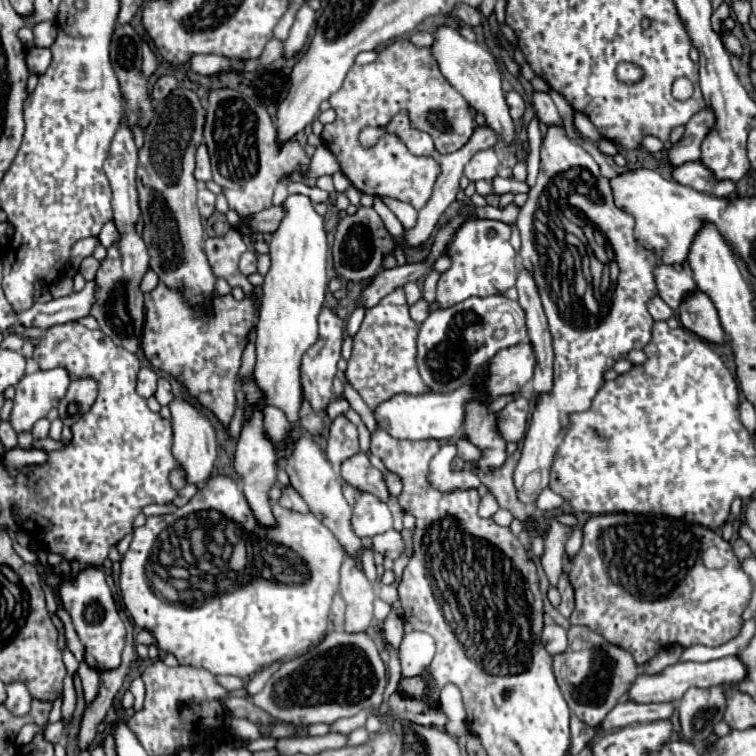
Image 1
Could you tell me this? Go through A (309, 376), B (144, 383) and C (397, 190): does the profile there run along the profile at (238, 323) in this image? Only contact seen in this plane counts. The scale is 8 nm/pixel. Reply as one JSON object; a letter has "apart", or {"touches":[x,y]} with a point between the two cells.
{"A":"apart","B":{"touches":[155,368]},"C":"apart"}

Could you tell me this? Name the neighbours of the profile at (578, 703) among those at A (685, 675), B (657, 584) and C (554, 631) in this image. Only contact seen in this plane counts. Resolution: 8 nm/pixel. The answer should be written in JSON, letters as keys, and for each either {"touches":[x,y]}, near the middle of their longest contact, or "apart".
{"A":{"touches":[650,673]},"B":{"touches":[622,647]},"C":{"touches":[566,646]}}

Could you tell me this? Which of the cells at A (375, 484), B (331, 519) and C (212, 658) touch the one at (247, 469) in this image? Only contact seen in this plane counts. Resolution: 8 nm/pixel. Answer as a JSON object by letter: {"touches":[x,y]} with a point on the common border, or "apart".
{"A":"apart","B":{"touches":[284,454]},"C":{"touches":[252,509]}}

